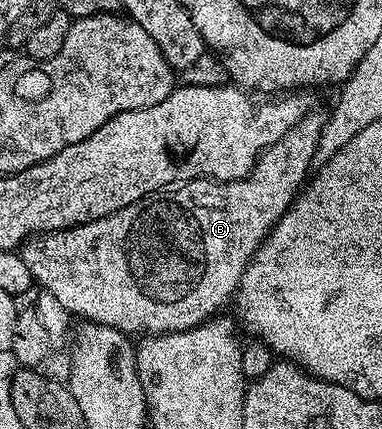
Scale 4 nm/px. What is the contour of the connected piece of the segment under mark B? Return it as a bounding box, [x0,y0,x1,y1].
[21,111,324,335]

